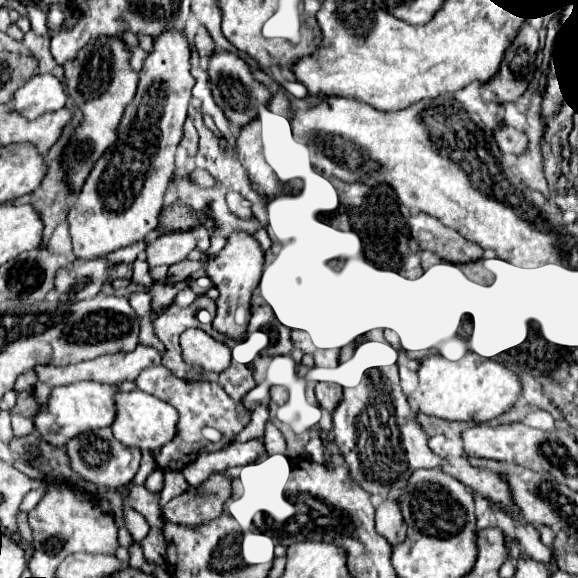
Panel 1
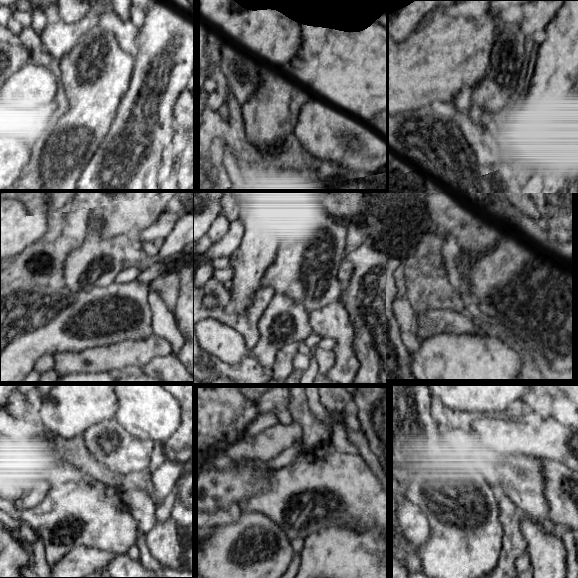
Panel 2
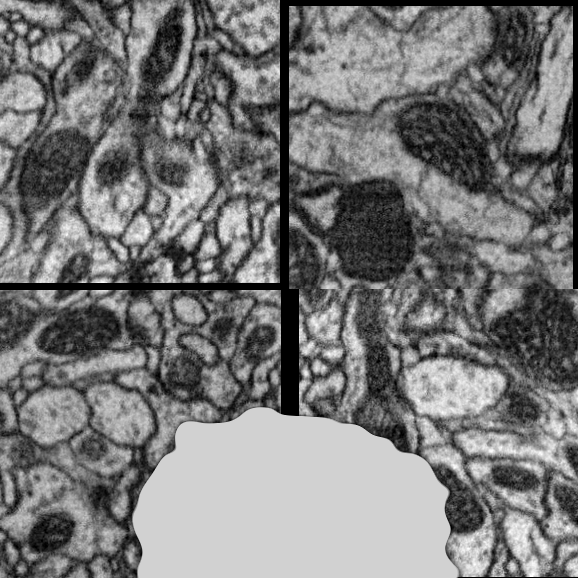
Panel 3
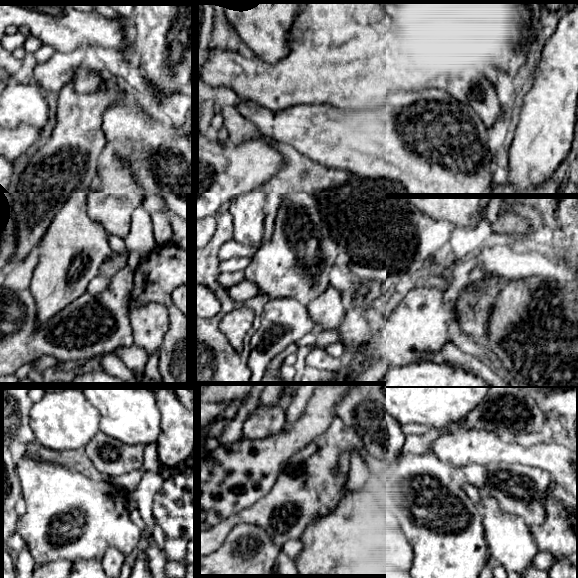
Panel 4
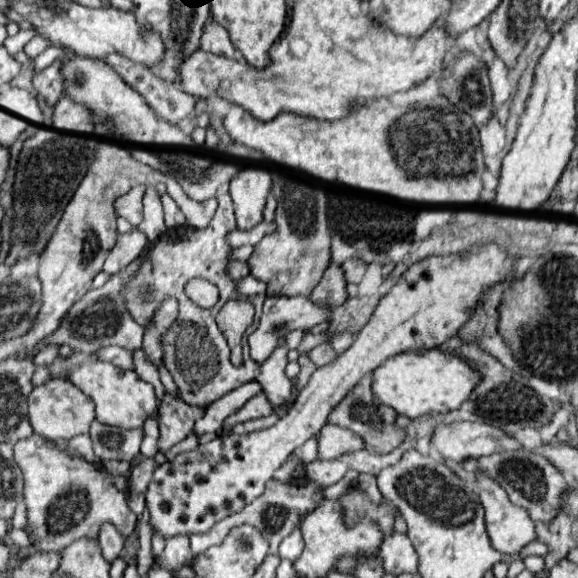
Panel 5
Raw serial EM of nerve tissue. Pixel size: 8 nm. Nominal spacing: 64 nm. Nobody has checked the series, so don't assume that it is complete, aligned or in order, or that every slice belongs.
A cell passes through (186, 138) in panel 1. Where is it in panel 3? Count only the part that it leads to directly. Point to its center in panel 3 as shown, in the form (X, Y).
(170, 106)

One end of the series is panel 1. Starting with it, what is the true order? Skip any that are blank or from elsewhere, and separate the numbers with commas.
1, 2, 3, 4, 5

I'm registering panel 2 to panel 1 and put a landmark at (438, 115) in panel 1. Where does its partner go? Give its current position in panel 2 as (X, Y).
(423, 132)

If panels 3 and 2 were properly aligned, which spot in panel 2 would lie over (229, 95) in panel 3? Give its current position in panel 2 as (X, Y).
(246, 84)

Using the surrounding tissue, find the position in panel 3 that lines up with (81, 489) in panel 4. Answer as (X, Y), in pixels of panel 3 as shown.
(68, 486)

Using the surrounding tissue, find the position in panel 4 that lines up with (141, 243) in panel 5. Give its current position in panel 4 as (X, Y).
(130, 254)

